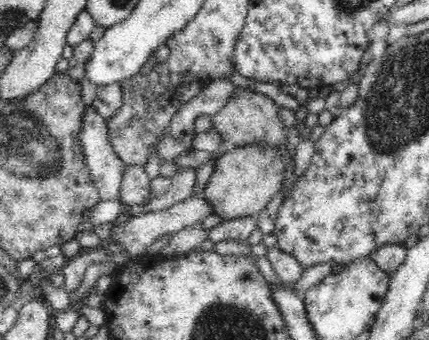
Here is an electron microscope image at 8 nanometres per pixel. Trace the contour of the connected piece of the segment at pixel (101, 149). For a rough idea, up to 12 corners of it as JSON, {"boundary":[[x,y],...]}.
{"boundary":[[92,104],[80,132],[101,201],[119,199],[126,169]]}

